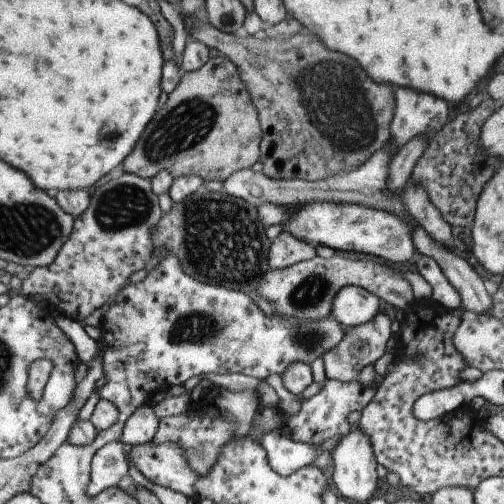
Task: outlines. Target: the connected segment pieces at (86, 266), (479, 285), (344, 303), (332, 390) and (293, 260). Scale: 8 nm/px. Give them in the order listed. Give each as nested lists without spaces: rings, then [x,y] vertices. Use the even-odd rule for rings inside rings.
[[[126,172],[122,176],[114,176],[101,188],[93,189],[90,208],[86,210],[86,214],[75,219],[76,230],[67,246],[60,251],[56,262],[50,266],[31,269],[30,276],[23,280],[20,294],[31,298],[42,296],[53,306],[58,306],[64,315],[81,322],[88,320],[88,316],[104,308],[114,296],[126,289],[132,276],[144,270],[146,264],[155,257],[155,229],[163,222],[166,214],[158,195],[152,179]]]
[[[420,226],[414,230],[412,236],[414,236],[416,250],[432,256],[434,260],[438,260],[442,272],[446,274],[446,279],[450,280],[450,284],[460,294],[462,306],[460,306],[460,310],[454,310],[458,315],[461,316],[463,312],[468,311],[480,314],[480,312],[492,310],[492,298],[486,292],[482,278],[472,270],[472,266],[464,258],[448,252],[440,244],[432,242]]]
[[[350,285],[342,288],[331,310],[332,320],[337,320],[345,329],[366,324],[380,312],[380,300],[368,289]]]
[[[374,376],[376,378],[376,386],[368,388],[364,384],[360,384],[360,380],[350,380],[350,382],[342,382],[336,378],[328,378],[317,394],[309,400],[301,403],[300,411],[297,414],[288,415],[288,418],[281,427],[284,429],[286,436],[295,442],[309,443],[314,448],[320,448],[320,444],[324,440],[336,438],[336,436],[344,436],[350,432],[351,425],[348,422],[348,417],[351,413],[358,411],[362,412],[372,400],[374,394],[378,392],[384,376]]]
[[[283,232],[273,242],[270,264],[273,269],[284,269],[316,257],[312,244],[300,240],[292,232]]]

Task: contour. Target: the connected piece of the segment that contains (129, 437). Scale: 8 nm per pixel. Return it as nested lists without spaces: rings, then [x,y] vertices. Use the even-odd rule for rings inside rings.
[[[151,405],[142,406],[134,416],[128,420],[122,441],[130,448],[152,443],[159,434],[161,420],[156,409]]]

